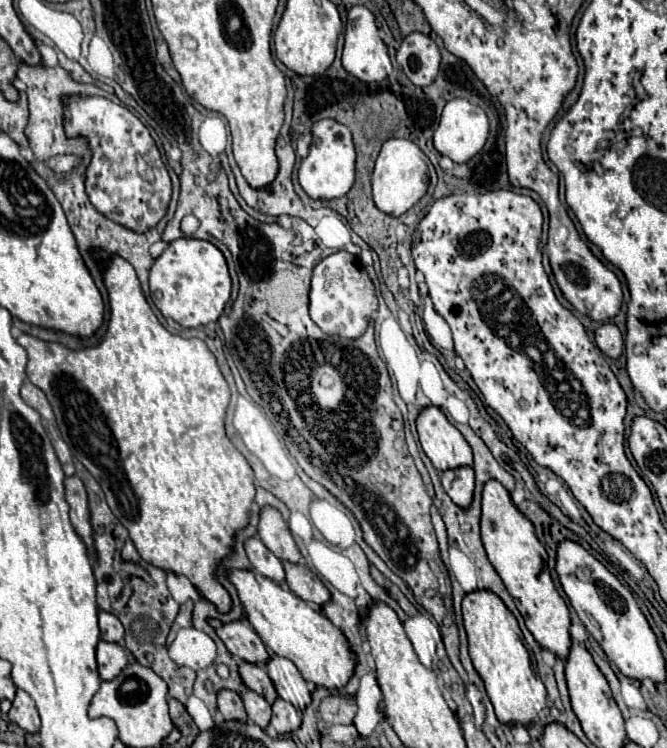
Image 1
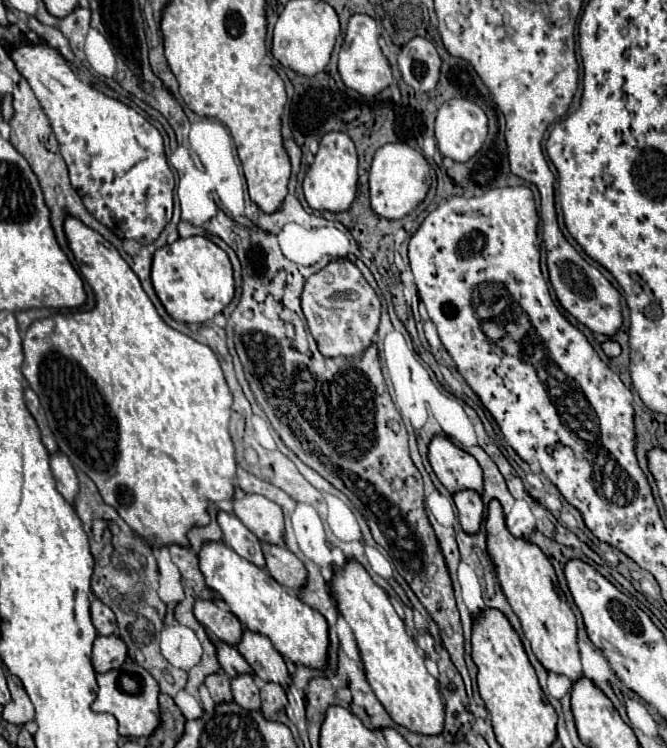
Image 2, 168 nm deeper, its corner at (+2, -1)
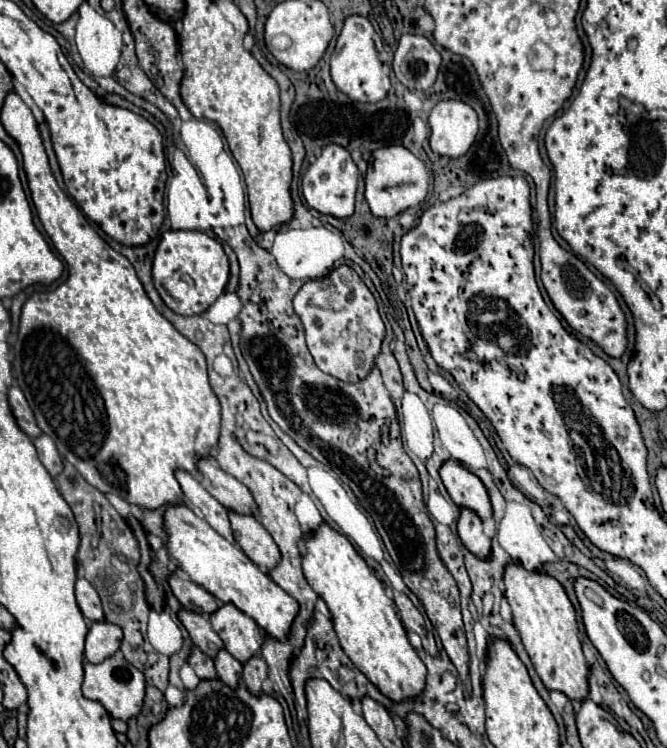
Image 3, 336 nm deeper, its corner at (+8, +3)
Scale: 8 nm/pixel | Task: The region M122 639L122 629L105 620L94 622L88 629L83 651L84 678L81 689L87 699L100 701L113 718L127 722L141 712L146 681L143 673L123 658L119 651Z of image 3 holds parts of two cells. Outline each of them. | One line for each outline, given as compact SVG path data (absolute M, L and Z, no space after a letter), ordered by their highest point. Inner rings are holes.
M107 621L94 622L88 629L84 644L84 660L102 663L120 650L123 639L122 629Z
M116 652L102 663L83 660L83 671L84 678L81 685L83 695L87 699L100 701L113 718L127 722L141 712L146 690L145 676L123 658L122 652Z

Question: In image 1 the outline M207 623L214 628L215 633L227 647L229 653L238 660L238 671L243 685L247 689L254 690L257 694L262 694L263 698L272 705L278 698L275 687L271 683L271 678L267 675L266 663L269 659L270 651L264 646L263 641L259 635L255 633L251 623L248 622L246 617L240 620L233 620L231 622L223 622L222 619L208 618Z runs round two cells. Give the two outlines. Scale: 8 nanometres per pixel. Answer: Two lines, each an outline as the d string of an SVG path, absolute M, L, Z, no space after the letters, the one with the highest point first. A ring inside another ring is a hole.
M246 617L231 622L223 622L222 619L218 618L208 618L207 623L214 628L223 645L227 647L235 659L266 665L270 651L264 646L263 641L255 633Z
M238 661L238 671L243 685L247 689L254 690L257 694L262 694L263 698L272 705L278 698L275 687L271 683L271 678L267 675L266 665L260 663Z

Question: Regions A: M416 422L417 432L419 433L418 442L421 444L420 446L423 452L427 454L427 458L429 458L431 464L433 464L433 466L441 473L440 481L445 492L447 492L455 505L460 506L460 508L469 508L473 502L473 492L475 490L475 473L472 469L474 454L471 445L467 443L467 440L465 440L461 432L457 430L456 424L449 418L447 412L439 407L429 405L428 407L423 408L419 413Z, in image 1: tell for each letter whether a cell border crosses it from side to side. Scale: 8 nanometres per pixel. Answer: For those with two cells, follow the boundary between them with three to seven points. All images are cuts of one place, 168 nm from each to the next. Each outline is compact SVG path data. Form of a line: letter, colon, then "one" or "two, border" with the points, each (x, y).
A: two, border (471, 467), (465, 465), (460, 468), (447, 469), (441, 473)

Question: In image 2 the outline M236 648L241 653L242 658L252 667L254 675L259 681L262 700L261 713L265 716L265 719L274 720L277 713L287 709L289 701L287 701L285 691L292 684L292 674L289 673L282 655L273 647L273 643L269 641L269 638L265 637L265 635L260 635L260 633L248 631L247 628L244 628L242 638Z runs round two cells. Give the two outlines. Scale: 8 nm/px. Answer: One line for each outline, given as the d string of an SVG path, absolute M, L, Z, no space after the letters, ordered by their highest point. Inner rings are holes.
M244 628L236 648L252 667L257 681L278 683L285 690L289 689L292 684L292 674L289 673L282 655L273 647L269 638Z
M259 682L260 684L260 697L262 700L261 713L267 720L274 720L277 713L286 710L289 701L285 694L285 688L281 687L278 683L272 682Z

